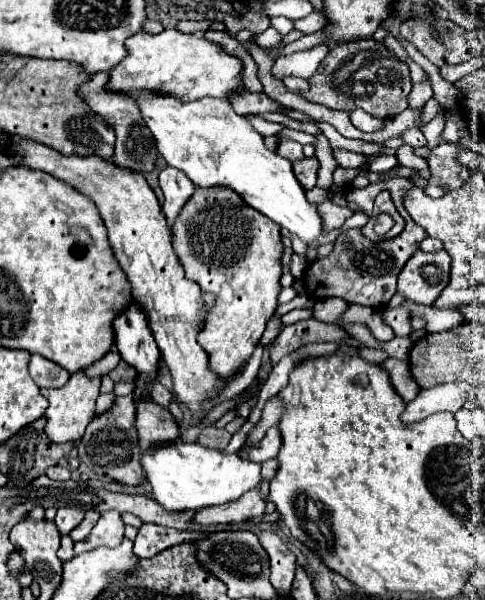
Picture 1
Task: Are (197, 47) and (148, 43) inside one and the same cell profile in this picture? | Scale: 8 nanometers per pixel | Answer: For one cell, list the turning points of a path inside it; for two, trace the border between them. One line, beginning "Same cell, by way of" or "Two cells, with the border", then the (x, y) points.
Same cell, by way of (173, 45)

